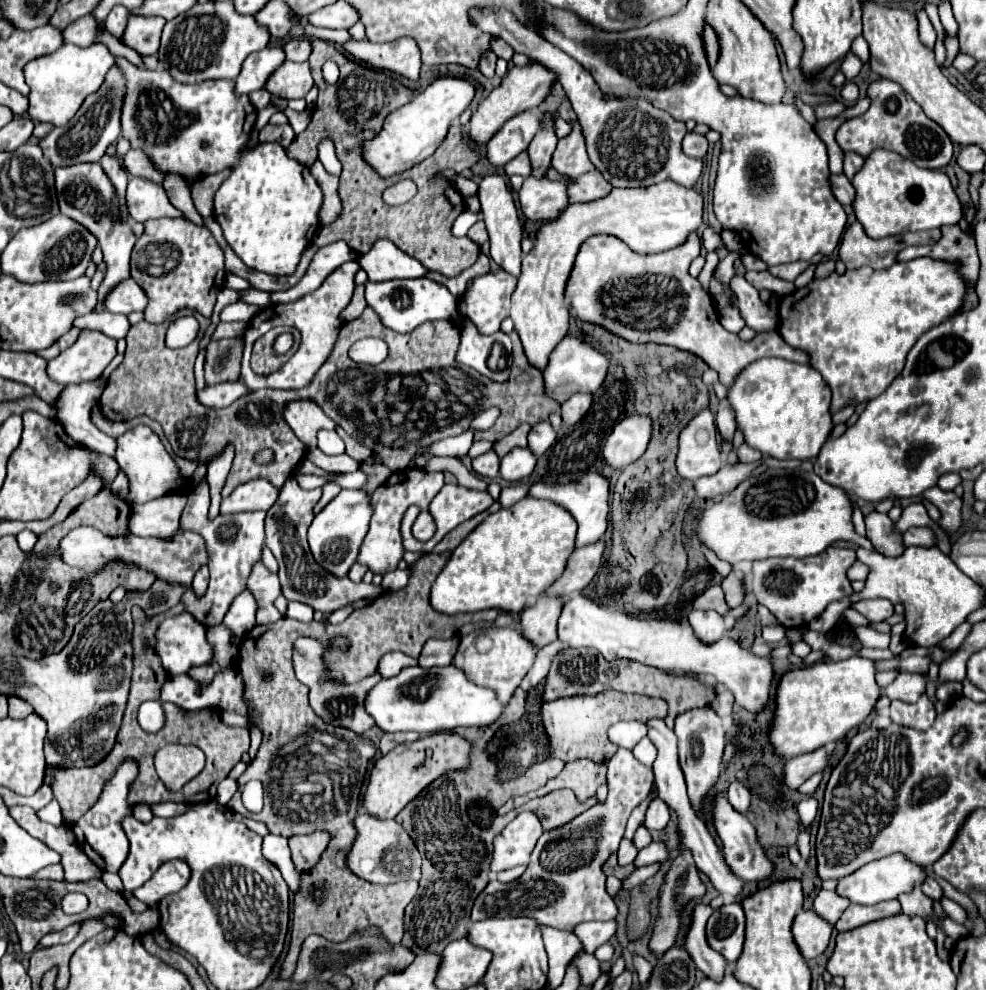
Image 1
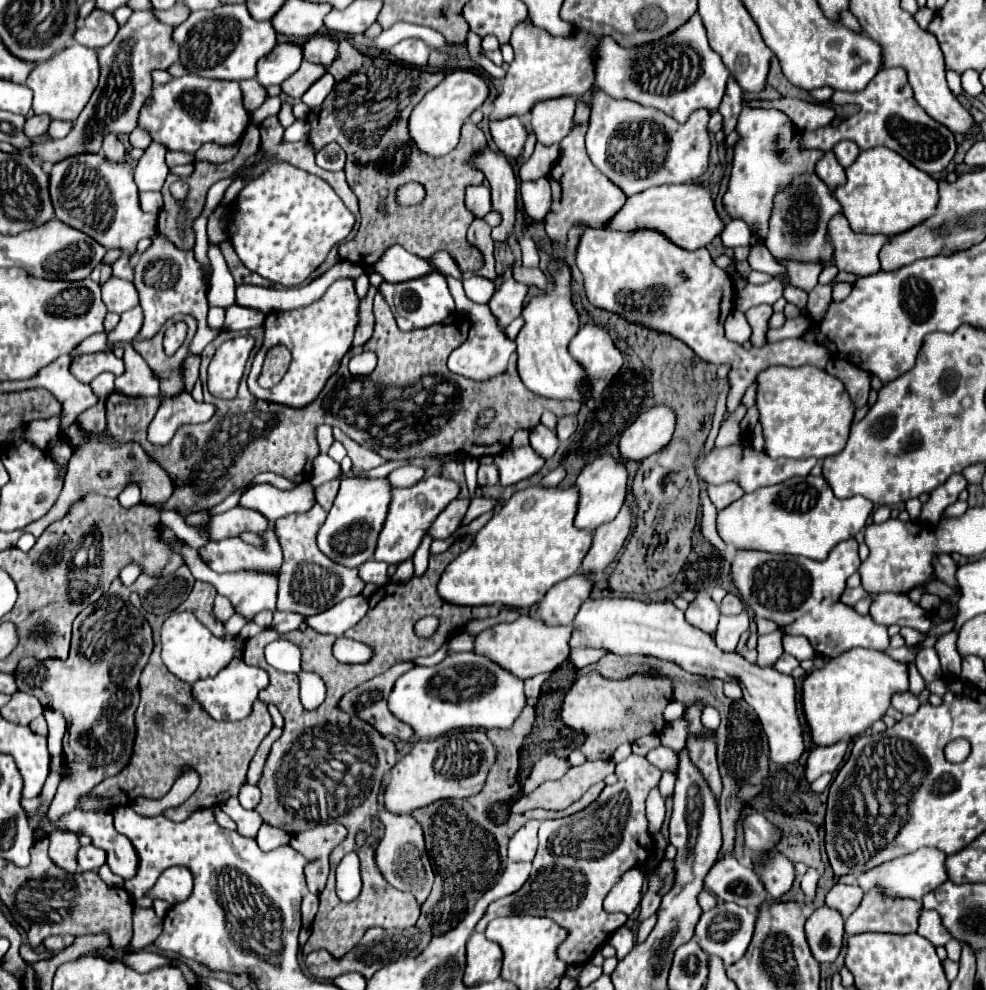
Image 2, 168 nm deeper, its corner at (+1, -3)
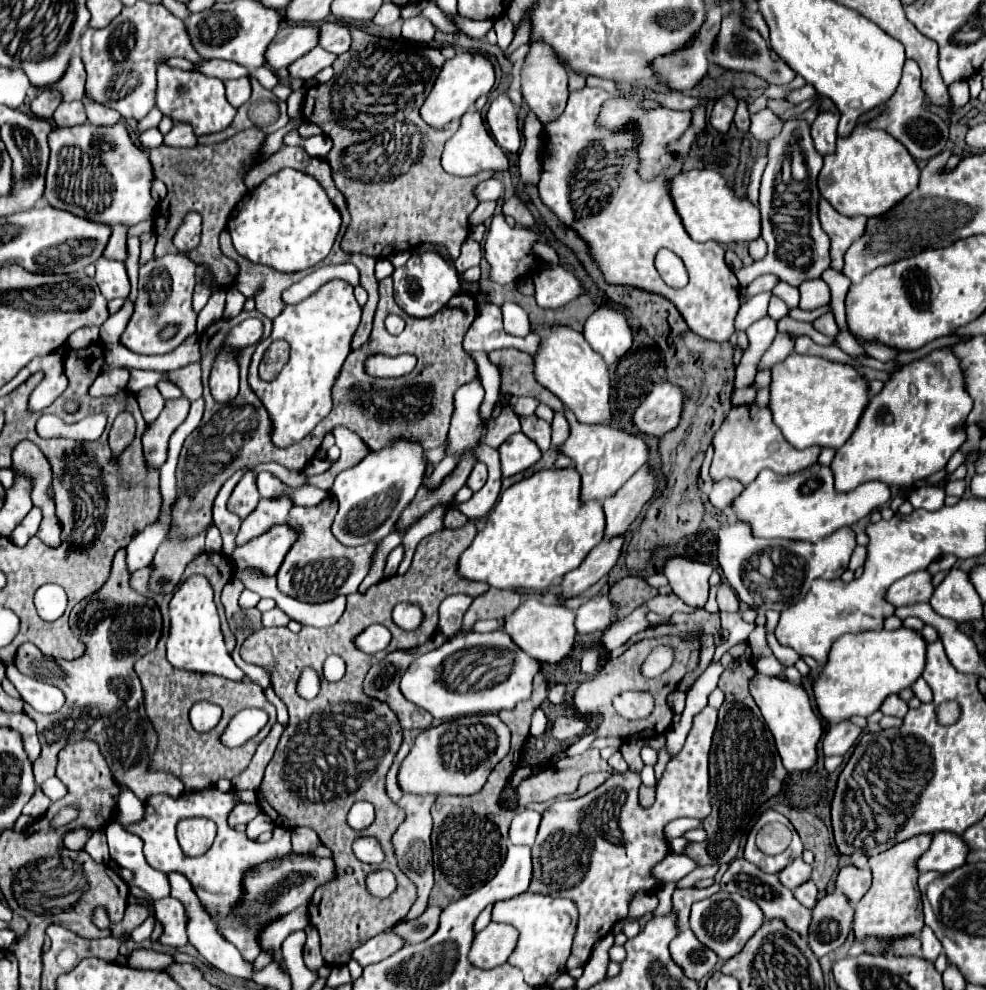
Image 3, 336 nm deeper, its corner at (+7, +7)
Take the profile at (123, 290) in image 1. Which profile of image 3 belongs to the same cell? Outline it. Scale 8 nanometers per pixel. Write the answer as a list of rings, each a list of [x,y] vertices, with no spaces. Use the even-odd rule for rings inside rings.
[[[101,257],[97,261],[95,281],[105,299],[115,299],[115,297],[127,299],[129,295],[129,279],[127,279],[123,261],[109,261]]]

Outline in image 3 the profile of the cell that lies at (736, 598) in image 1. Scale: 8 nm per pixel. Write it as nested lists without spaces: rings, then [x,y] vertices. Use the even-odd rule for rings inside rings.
[[[723,583],[717,589],[717,603],[719,603],[719,611],[737,611],[739,613],[739,597],[727,583]]]

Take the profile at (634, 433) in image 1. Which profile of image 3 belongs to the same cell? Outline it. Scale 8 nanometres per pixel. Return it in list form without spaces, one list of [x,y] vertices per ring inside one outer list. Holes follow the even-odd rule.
[[[661,383],[645,397],[633,413],[633,425],[651,437],[663,437],[677,427],[683,405],[683,393],[675,385]]]

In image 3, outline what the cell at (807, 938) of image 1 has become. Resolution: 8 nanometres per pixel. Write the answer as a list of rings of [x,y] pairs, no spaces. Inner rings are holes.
[[[827,893],[817,901],[807,931],[809,947],[817,957],[823,957],[843,945],[851,931],[853,909],[845,895]]]

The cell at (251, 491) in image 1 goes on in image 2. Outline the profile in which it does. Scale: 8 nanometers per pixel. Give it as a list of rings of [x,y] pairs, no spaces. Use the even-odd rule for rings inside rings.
[[[261,483],[243,493],[239,505],[255,509],[263,513],[269,523],[275,523],[275,519],[281,519],[283,515],[307,513],[315,503],[315,487],[311,483],[295,485],[289,491],[277,489],[271,483]]]

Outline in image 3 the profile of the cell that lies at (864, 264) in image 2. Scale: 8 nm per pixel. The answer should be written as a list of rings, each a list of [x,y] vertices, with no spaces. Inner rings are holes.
[[[825,199],[819,203],[821,227],[831,239],[831,269],[843,269],[843,255],[865,233],[867,217],[843,217]]]

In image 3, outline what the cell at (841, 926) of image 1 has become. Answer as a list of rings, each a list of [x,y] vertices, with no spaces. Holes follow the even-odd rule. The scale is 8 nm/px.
[[[931,835],[913,837],[909,841],[897,843],[893,849],[887,849],[885,853],[869,857],[873,883],[869,891],[863,895],[863,899],[855,905],[853,933],[858,942],[854,942],[850,948],[849,956],[856,957],[867,952],[867,948],[863,945],[865,935],[873,935],[876,939],[891,939],[921,931],[923,905],[921,905],[921,893],[917,887],[917,871],[915,871],[913,859],[917,859],[929,847],[929,837]]]

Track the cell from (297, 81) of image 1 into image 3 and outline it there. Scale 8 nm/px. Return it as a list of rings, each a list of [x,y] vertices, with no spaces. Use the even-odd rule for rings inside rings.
[[[313,47],[309,53],[305,53],[301,59],[297,59],[293,65],[289,65],[289,75],[293,79],[311,79],[313,75],[317,75],[321,69],[329,67],[335,61],[335,55],[321,49],[321,47]]]

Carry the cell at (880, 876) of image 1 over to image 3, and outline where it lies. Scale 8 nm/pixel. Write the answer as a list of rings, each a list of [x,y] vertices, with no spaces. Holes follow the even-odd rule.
[[[935,833],[929,849],[915,861],[915,865],[919,873],[949,873],[965,863],[965,855],[967,845],[961,837],[953,837],[953,833]]]

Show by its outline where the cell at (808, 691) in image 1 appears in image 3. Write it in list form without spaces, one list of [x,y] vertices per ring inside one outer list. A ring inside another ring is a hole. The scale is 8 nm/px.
[[[911,629],[897,631],[865,631],[847,633],[837,639],[829,651],[829,659],[819,675],[813,677],[813,695],[819,715],[827,725],[851,719],[855,715],[869,717],[881,703],[893,695],[911,687],[925,667],[925,641]]]

